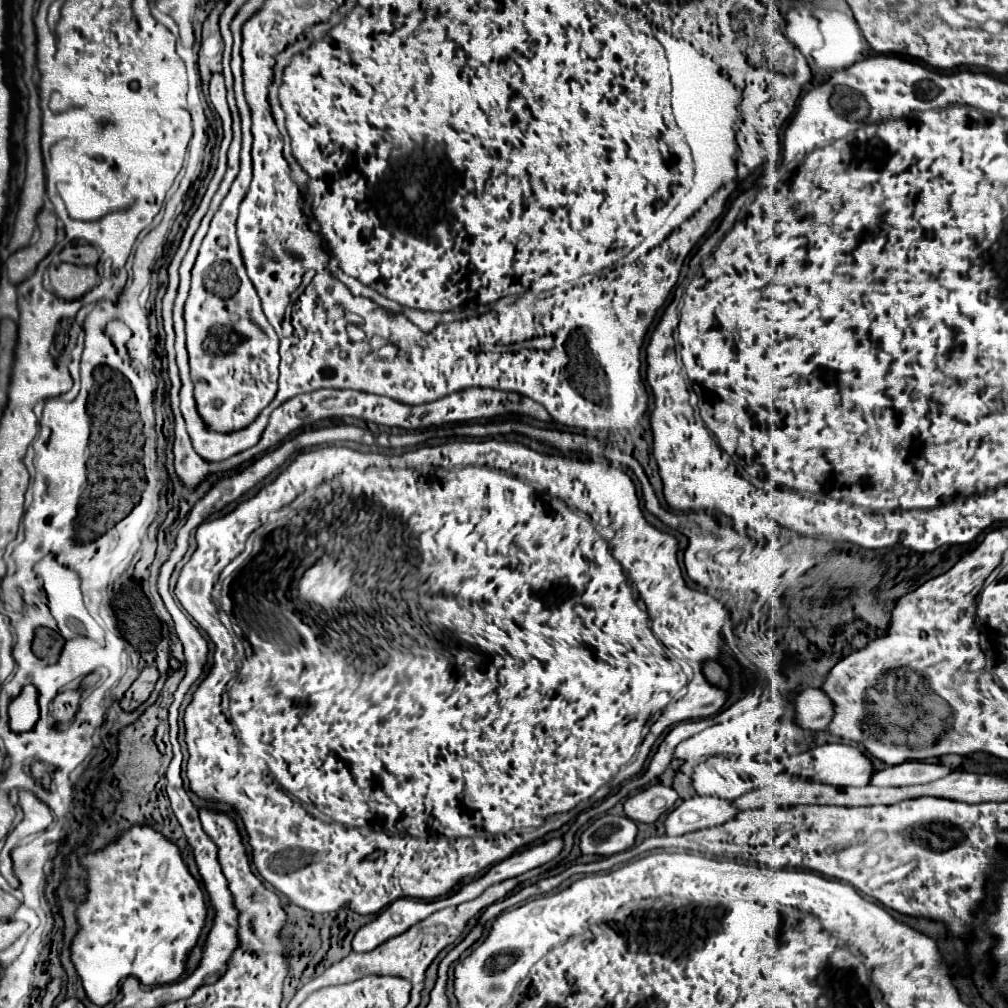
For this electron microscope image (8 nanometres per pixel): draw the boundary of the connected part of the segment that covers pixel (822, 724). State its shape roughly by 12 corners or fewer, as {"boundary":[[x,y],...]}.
{"boundary":[[821,688],[795,698],[795,722],[825,730],[835,704]]}

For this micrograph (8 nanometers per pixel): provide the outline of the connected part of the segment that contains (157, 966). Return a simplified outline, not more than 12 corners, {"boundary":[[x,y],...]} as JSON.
{"boundary":[[149,826],[81,862],[71,960],[105,1006],[175,982],[205,922]]}

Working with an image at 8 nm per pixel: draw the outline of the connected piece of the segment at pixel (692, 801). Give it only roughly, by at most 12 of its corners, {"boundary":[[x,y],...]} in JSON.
{"boundary":[[693,796],[667,816],[667,834],[719,826],[741,810],[733,800]]}

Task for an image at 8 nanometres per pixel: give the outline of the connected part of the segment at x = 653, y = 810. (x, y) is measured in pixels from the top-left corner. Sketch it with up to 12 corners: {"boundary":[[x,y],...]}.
{"boundary":[[655,784],[629,796],[623,808],[635,822],[655,822],[677,792]]}

